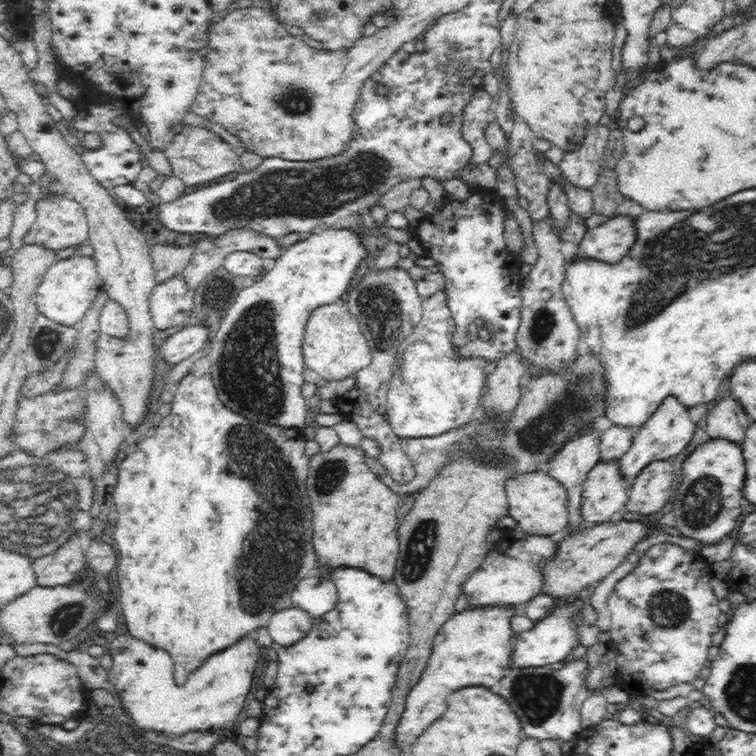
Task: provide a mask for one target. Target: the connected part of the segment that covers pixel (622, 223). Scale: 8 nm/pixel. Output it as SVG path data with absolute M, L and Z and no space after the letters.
M630 215L612 216L605 223L588 228L578 244L575 260L591 258L608 264L622 260L636 242L634 219Z

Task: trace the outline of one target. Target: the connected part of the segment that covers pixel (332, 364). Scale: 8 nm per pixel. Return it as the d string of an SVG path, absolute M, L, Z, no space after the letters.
M328 304L312 312L304 334L302 353L306 369L317 372L325 382L354 377L356 372L370 365L372 354L360 324L348 309L340 304Z

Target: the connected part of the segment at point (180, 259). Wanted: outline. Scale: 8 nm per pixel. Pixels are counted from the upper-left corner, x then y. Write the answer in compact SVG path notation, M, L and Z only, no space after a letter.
M156 244L151 246L151 257L155 268L156 284L160 285L181 274L190 262L195 245L178 246L174 244Z

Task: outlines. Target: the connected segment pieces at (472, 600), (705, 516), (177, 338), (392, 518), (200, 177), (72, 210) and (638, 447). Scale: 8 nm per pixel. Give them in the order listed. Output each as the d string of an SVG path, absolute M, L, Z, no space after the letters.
M526 534L524 538L513 539L504 552L488 551L482 566L463 582L461 594L469 598L469 608L488 606L511 606L517 608L541 594L543 576L541 573L548 560L554 560L557 542L550 536Z
M708 440L704 446L694 450L686 462L682 465L682 478L676 486L676 497L672 504L672 514L674 514L675 527L684 538L698 540L700 544L716 544L732 534L738 526L738 516L742 514L740 504L744 502L742 498L742 488L744 488L744 458L740 452L740 446L728 440Z
M206 326L184 327L180 332L168 336L162 341L160 350L162 357L171 367L178 365L194 353L206 350L210 340L210 330Z
M341 442L328 452L316 453L311 456L306 479L306 490L309 505L314 514L312 518L312 546L318 558L318 568L315 573L328 577L329 571L341 567L365 570L376 575L384 582L392 582L399 555L398 518L396 510L403 500L391 488L388 488L370 470L366 463L366 454L361 447L346 446Z
M186 125L179 130L174 140L164 150L172 168L172 174L184 181L184 185L196 186L204 184L232 172L241 172L240 153L235 153L232 147L223 141L218 134L204 127Z
M61 191L51 197L39 199L35 204L36 220L23 240L24 244L39 244L48 249L58 250L88 243L89 230L84 207Z
M668 396L657 408L655 414L633 434L630 448L619 458L620 474L632 482L640 471L656 460L672 460L680 454L696 431L696 424L690 419L689 409L675 396Z

